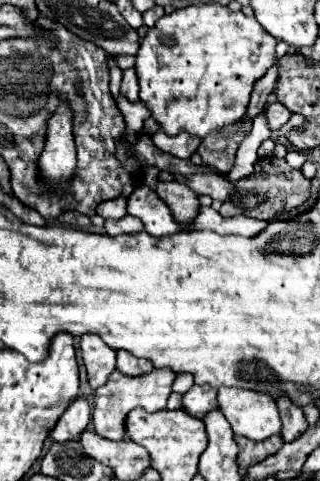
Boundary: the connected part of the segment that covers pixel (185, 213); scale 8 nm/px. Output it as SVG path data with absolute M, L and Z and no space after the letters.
M159 182L157 184L157 196L169 206L173 218L177 224L191 224L195 216L199 214L199 196L185 184L179 182Z

